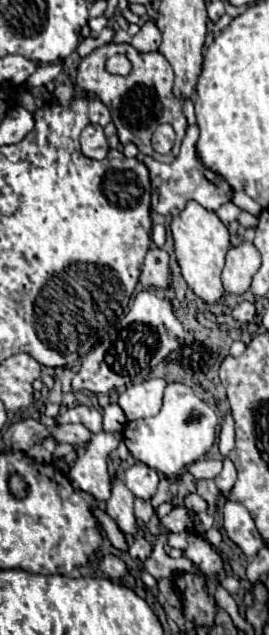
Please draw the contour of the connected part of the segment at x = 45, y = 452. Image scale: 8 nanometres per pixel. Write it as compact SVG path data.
M46 437L42 443L38 443L38 445L34 445L32 449L28 449L26 455L28 455L30 459L34 459L36 463L52 463L52 453L54 453L54 447L56 447L56 445L58 445L56 439Z

